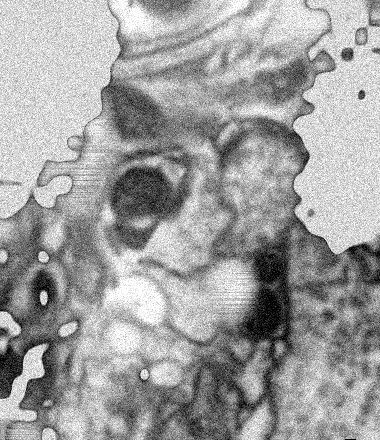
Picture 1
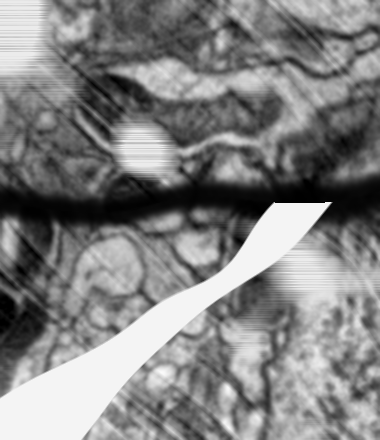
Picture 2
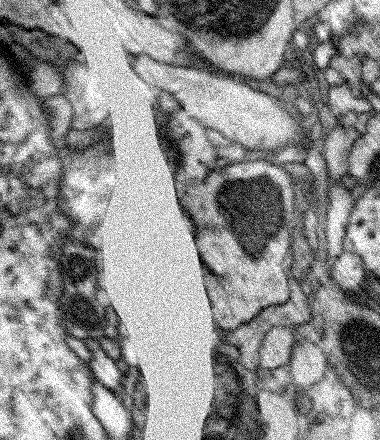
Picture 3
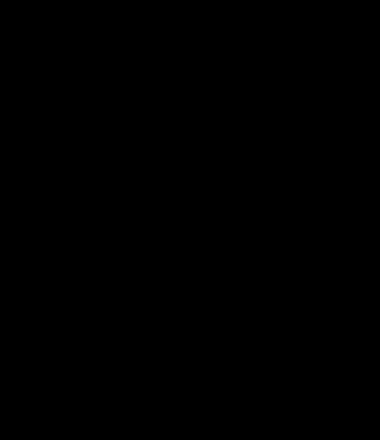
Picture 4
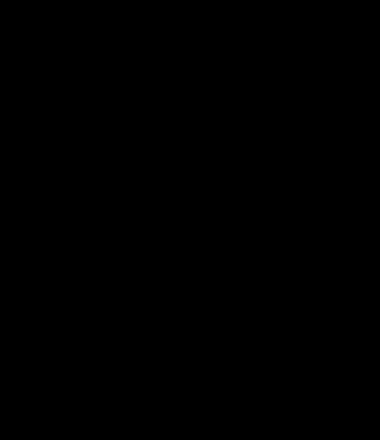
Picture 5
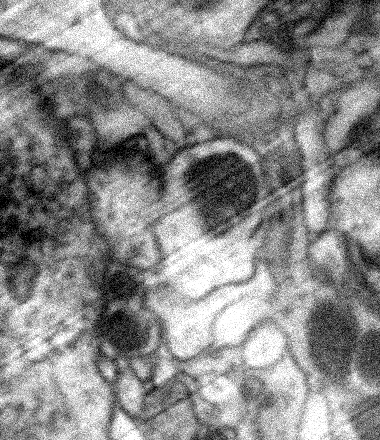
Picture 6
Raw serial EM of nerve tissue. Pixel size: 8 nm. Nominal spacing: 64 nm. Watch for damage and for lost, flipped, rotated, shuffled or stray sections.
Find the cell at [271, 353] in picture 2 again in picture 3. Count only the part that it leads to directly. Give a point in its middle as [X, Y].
[103, 370]

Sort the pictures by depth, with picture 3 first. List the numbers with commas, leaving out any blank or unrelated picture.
3, 6, 1, 2

